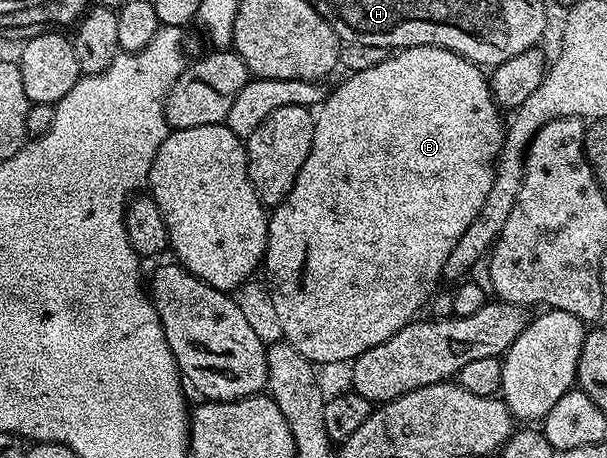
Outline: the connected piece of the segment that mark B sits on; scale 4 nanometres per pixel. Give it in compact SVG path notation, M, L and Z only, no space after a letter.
M433 45L401 49L378 63L378 67L369 67L366 71L358 71L345 78L333 93L331 90L325 96L315 110L310 155L306 155L306 163L302 163L302 171L298 171L298 179L294 179L290 195L286 195L283 203L271 210L268 218L268 246L264 249L262 262L263 272L268 272L266 284L274 299L274 311L278 311L278 323L282 323L283 340L293 345L305 359L320 367L336 365L339 361L355 361L358 355L370 351L370 347L386 343L390 335L406 327L419 314L416 312L429 304L437 288L436 280L441 280L446 255L450 255L458 235L462 235L462 231L474 223L474 215L478 215L490 191L506 128L502 110L492 99L492 87L485 70L449 49Z

